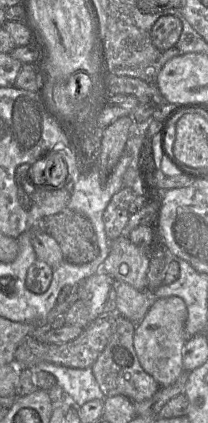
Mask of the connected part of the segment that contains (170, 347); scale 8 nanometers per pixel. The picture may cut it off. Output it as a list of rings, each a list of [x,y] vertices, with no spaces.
[[[177,296],[158,298],[149,308],[141,322],[136,324],[134,348],[142,368],[160,387],[174,384],[183,373],[183,348],[186,342],[185,322],[187,307]]]

